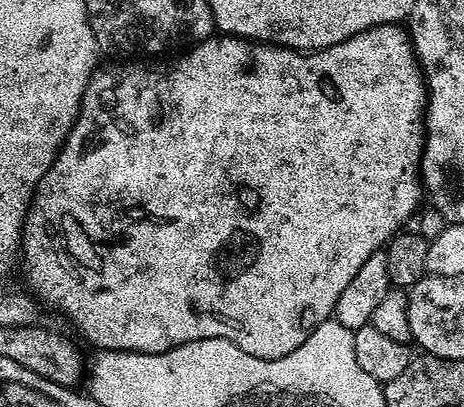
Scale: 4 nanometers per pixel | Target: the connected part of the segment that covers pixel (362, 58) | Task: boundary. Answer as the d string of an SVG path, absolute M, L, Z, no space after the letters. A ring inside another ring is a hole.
M393 24L393 25L377 25L377 26L376 26L376 27L372 27L372 28L371 28L371 29L370 29L370 30L368 30L368 31L360 31L360 32L359 32L359 33L357 33L357 34L356 34L356 35L352 35L352 36L351 36L351 37L350 37L350 38L348 38L348 39L344 39L344 43L336 43L336 44L335 44L335 45L334 45L334 47L333 47L333 49L316 49L316 50L313 50L313 52L311 52L311 53L309 53L309 52L306 52L306 51L303 51L303 50L301 50L301 49L288 49L288 48L286 48L286 46L285 46L285 45L274 45L274 46L271 46L271 47L263 47L263 46L262 46L262 45L261 45L261 44L259 44L259 42L256 42L256 41L248 41L248 40L246 40L246 38L244 38L244 37L238 37L238 38L236 38L236 37L231 37L231 36L229 36L229 35L216 35L216 36L213 36L213 37L212 37L212 38L211 38L211 39L207 39L207 40L204 40L204 41L200 41L200 42L198 42L198 44L197 44L197 46L196 46L196 47L191 47L191 48L189 48L189 49L187 49L187 50L185 50L185 52L183 52L183 53L182 53L182 54L181 54L181 56L179 56L179 57L182 57L182 58L180 58L180 59L179 59L179 61L174 61L174 62L172 62L172 63L171 63L171 65L158 65L158 66L154 66L154 65L144 65L144 66L142 66L142 67L140 67L140 66L138 66L138 65L126 65L126 66L124 66L124 67L123 67L123 69L117 69L117 67L116 67L116 66L114 66L114 65L106 65L106 64L103 64L103 65L102 65L102 66L101 66L101 69L100 69L100 71L98 71L98 72L95 72L95 73L94 73L94 74L93 74L93 77L92 77L92 79L91 79L91 80L90 80L90 82L89 82L89 83L88 83L88 87L87 87L87 88L86 88L86 96L85 96L85 97L83 97L83 98L82 98L82 105L81 105L81 106L80 106L80 108L78 108L78 115L77 115L77 117L75 117L75 118L74 118L74 125L73 125L73 127L72 127L72 128L71 128L71 129L70 129L70 135L69 135L69 137L67 137L67 138L66 138L66 141L65 141L65 143L64 143L64 144L63 144L63 145L62 145L62 148L61 148L61 150L60 150L60 151L59 151L59 152L58 152L58 154L57 154L57 155L56 155L56 159L55 159L55 160L54 160L54 162L53 162L53 163L52 163L52 167L51 167L51 168L50 168L50 169L49 169L49 170L48 170L48 171L47 171L47 172L46 172L46 174L45 174L45 175L44 175L44 179L43 179L43 181L41 181L41 182L40 182L40 184L39 184L39 185L38 185L38 190L37 190L37 191L36 191L36 192L34 192L34 200L33 200L33 201L31 201L31 202L30 202L30 212L29 212L29 214L28 214L28 216L27 216L27 218L26 218L26 225L25 225L25 227L24 227L24 228L22 228L22 248L21 248L21 250L20 250L20 265L21 265L21 268L22 268L22 265L23 265L23 267L24 267L24 268L26 268L26 281L27 281L27 283L28 283L28 284L30 284L30 286L28 286L28 289L29 289L29 292L30 292L30 293L31 293L31 294L33 294L33 296L34 296L34 297L35 297L35 298L38 298L38 299L41 299L41 297L46 297L46 301L47 301L47 303L48 303L48 304L50 304L50 305L55 305L55 307L56 307L56 308L58 308L58 309L59 309L59 311L60 311L60 312L62 312L62 313L67 313L67 315L68 315L68 316L70 316L70 317L71 317L71 319L72 319L72 320L74 320L74 325L75 325L75 327L76 327L76 328L78 328L78 329L79 329L79 331L80 331L80 332L82 332L82 333L83 333L83 335L84 335L84 336L86 336L86 337L87 337L87 339L88 339L88 340L90 340L90 341L92 341L92 342L93 342L93 343L94 343L94 344L96 344L96 345L98 345L98 346L97 346L97 347L99 347L99 348L100 348L100 349L101 349L101 350L103 350L103 349L127 349L127 350L129 350L129 351L130 351L130 352L133 352L133 353L163 353L163 352L164 352L164 351L168 351L168 350L169 350L169 349L172 349L172 348L174 348L174 346L176 346L176 345L183 345L183 344L184 344L184 343L188 343L188 342L189 342L189 341L199 341L199 340L200 340L200 339L228 339L228 340L229 340L229 341L231 341L231 342L232 342L232 343L236 343L236 344L237 344L237 345L239 345L239 346L240 346L240 347L241 347L241 349L243 349L243 350L244 350L244 351L248 351L248 355L256 355L256 356L257 356L257 357L263 357L263 358L264 358L264 359L276 359L276 358L277 358L277 357L283 357L283 356L284 356L284 355L288 355L288 354L289 354L289 353L291 353L291 352L292 352L292 351L296 351L296 347L300 347L300 346L301 346L301 345L302 345L302 344L303 344L303 343L304 343L304 339L308 339L308 335L309 335L309 334L310 334L310 332L312 332L312 331L313 331L313 329L314 329L314 328L315 328L315 327L317 327L317 326L318 326L318 325L319 325L319 324L320 324L320 323L324 323L324 322L325 322L325 321L328 321L328 320L331 320L331 317L332 317L332 314L333 314L333 311L334 311L334 308L335 308L335 307L336 307L336 303L337 303L337 302L338 302L338 300L339 300L339 299L340 299L340 291L344 291L344 287L348 287L348 283L352 283L352 275L356 275L356 271L360 271L360 267L361 267L361 266L362 266L362 264L363 264L363 263L364 263L364 259L368 259L368 258L369 258L369 257L370 257L370 256L371 256L371 255L373 255L373 253L375 253L375 251L378 251L378 250L381 250L381 249L382 249L382 248L383 248L383 245L384 245L384 243L386 243L386 242L389 242L389 240L390 240L390 238L391 238L391 236L392 236L392 235L393 235L393 234L395 234L395 233L397 233L397 232L399 232L399 229L400 229L400 227L402 227L402 226L405 226L405 225L402 225L402 224L404 224L404 223L405 223L405 221L406 221L406 217L410 217L410 216L411 216L411 217L410 217L410 218L413 218L413 217L414 217L414 216L415 216L415 214L417 214L417 213L418 213L418 212L419 212L419 209L420 209L420 207L419 207L419 205L418 205L418 206L417 206L417 205L416 205L416 204L414 204L414 201L418 201L418 200L420 200L420 199L421 199L421 197L422 197L422 200L423 200L423 197L424 197L424 186L423 186L423 184L422 184L422 182L421 182L421 180L419 180L419 178L418 178L418 177L417 177L417 176L416 176L416 170L417 170L417 169L418 169L418 168L419 168L419 166L421 166L421 164L422 164L422 147L423 147L423 144L424 144L424 118L425 118L425 115L426 115L426 107L425 107L425 104L424 104L424 90L425 90L425 89L426 89L426 79L425 79L425 77L423 77L423 75L422 75L422 67L421 67L421 65L419 65L419 64L418 64L418 56L417 56L417 55L415 55L415 53L414 53L414 44L413 44L413 43L412 43L412 42L411 42L411 41L410 41L410 35L409 35L409 32L406 32L406 31L404 31L404 32L402 32L402 33L398 33L398 29L399 29L399 26L398 26L398 25L397 25L397 24Z

